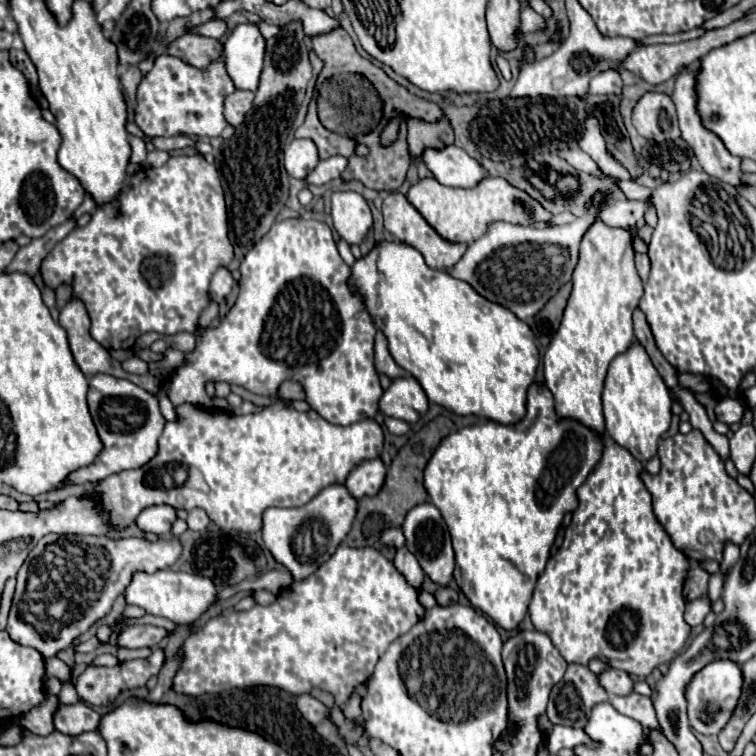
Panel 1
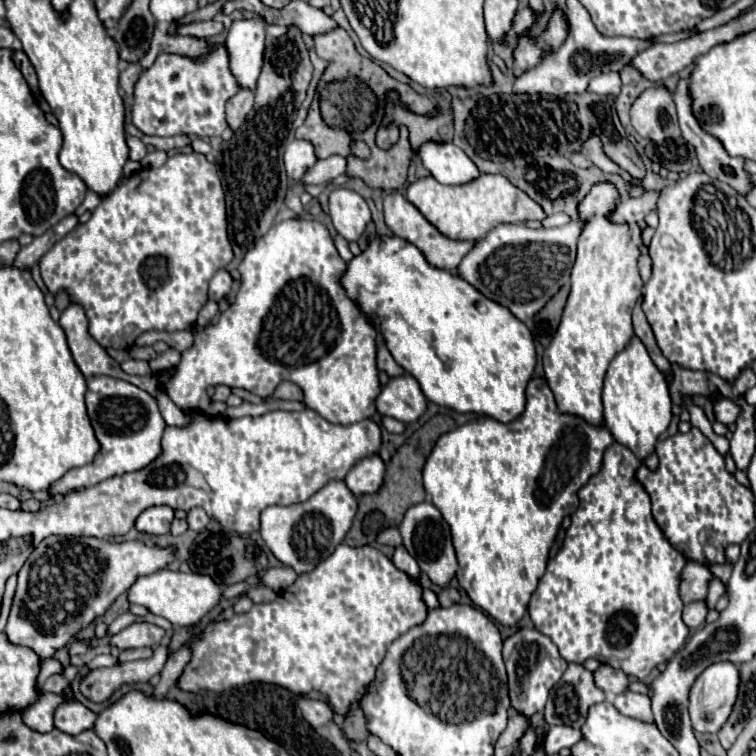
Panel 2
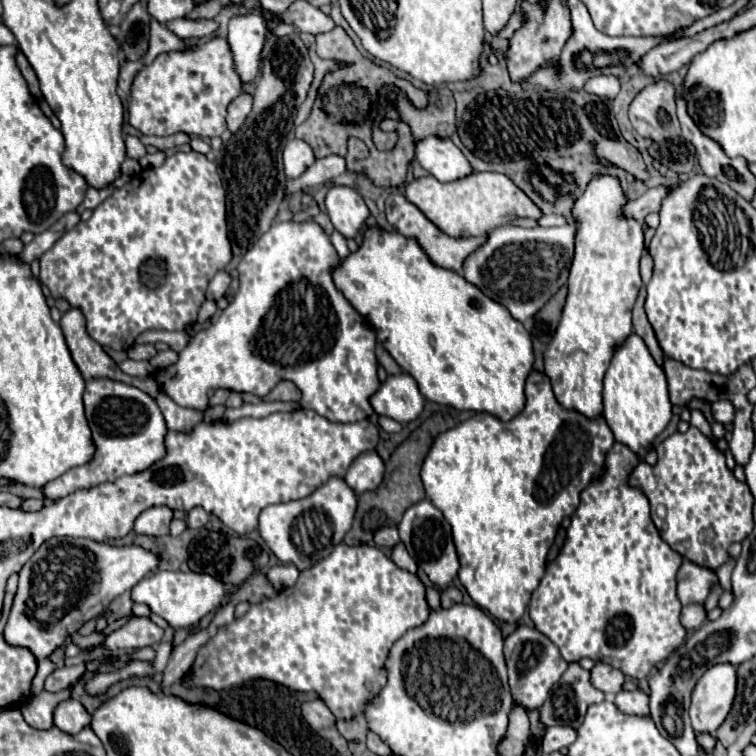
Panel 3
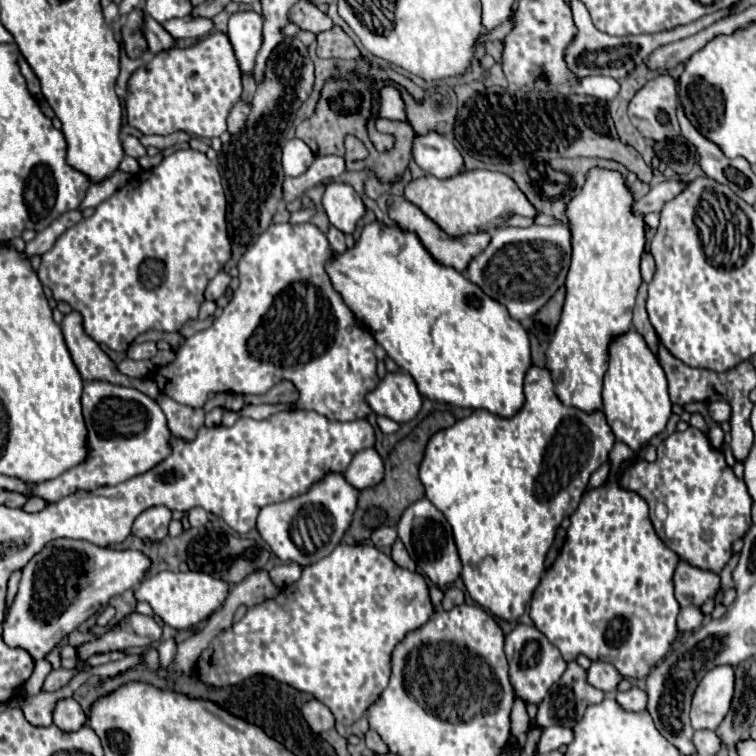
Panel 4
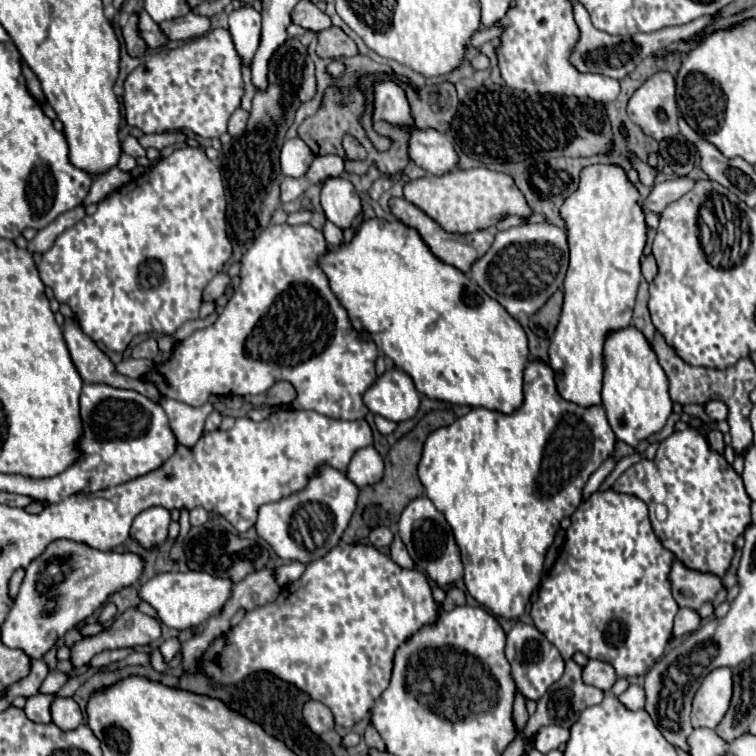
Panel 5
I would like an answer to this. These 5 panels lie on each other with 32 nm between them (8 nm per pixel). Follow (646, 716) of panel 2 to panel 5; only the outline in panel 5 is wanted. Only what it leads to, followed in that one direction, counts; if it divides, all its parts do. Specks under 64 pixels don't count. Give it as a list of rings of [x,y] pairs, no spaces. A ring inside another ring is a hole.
[[[630,684],[624,694],[618,696],[618,700],[628,708],[628,710],[640,710],[644,706],[644,690],[638,684]]]

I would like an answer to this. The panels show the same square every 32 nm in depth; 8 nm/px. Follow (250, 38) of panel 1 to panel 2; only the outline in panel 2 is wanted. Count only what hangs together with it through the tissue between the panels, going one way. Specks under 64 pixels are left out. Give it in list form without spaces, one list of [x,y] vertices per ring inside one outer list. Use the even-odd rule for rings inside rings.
[[[260,16],[234,20],[228,30],[226,48],[230,54],[230,70],[242,88],[256,88],[262,68],[264,38],[266,22]]]

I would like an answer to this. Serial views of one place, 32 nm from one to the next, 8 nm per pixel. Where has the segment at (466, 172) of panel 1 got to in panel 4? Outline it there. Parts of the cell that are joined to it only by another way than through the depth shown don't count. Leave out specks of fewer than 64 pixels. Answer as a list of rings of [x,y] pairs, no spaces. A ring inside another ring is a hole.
[[[428,132],[424,136],[414,134],[412,158],[422,170],[436,178],[450,178],[464,172],[464,162],[452,144],[452,136],[440,136],[438,132]]]

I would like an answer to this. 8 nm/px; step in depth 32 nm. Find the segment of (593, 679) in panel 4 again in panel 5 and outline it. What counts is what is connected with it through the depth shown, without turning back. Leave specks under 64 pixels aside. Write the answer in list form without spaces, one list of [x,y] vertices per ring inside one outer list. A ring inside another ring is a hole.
[[[588,660],[586,666],[582,666],[582,680],[586,684],[592,684],[604,692],[610,690],[610,686],[616,680],[616,672],[608,662],[602,660]]]

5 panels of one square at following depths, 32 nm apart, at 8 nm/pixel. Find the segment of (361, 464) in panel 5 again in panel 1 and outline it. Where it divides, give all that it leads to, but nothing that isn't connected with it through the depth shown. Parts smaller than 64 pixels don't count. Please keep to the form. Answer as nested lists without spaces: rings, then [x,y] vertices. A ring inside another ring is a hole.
[[[380,458],[364,460],[348,474],[346,488],[356,500],[362,496],[374,496],[378,494],[384,476],[386,476],[386,466]]]

